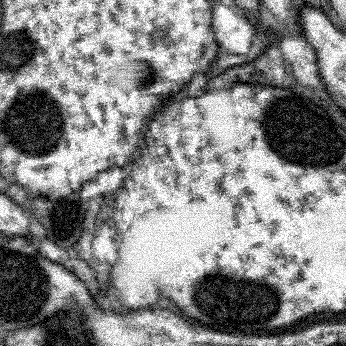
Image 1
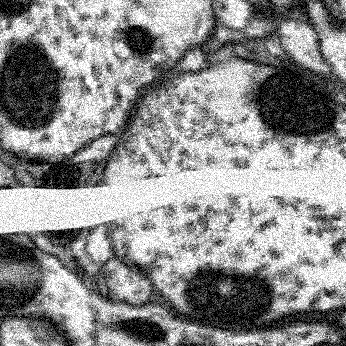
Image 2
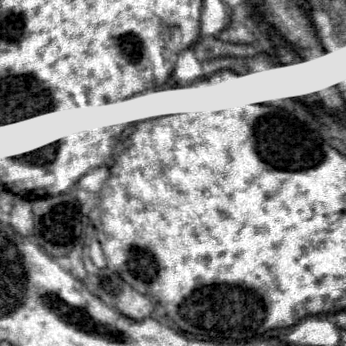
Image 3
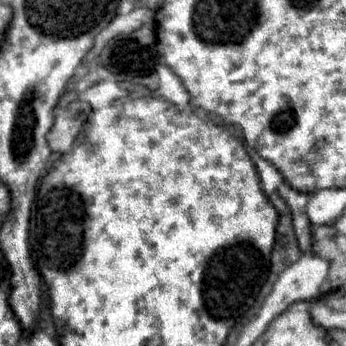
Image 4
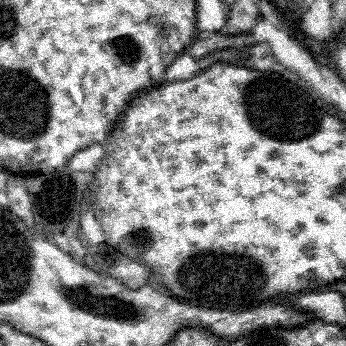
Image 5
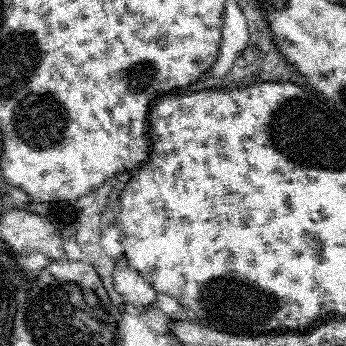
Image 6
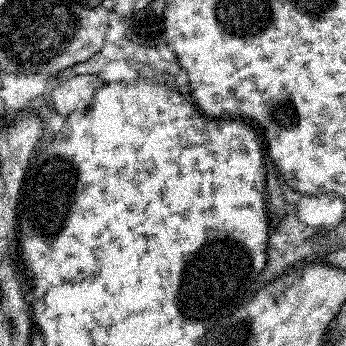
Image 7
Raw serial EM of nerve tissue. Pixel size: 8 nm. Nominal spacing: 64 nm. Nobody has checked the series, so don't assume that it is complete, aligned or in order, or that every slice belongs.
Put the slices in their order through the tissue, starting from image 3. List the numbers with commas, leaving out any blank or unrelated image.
3, 5, 4, 2, 1, 7, 6

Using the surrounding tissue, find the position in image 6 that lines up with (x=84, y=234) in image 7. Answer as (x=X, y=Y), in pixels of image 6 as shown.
(x=276, y=267)

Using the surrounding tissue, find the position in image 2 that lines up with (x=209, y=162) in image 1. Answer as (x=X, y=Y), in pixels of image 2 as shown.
(x=202, y=136)

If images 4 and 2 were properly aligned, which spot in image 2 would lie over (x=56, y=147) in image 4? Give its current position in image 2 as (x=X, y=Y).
(x=149, y=296)

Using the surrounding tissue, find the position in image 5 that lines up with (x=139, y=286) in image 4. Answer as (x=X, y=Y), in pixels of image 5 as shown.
(x=283, y=202)

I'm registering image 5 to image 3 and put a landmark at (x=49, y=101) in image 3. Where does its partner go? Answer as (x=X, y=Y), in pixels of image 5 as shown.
(x=46, y=99)

